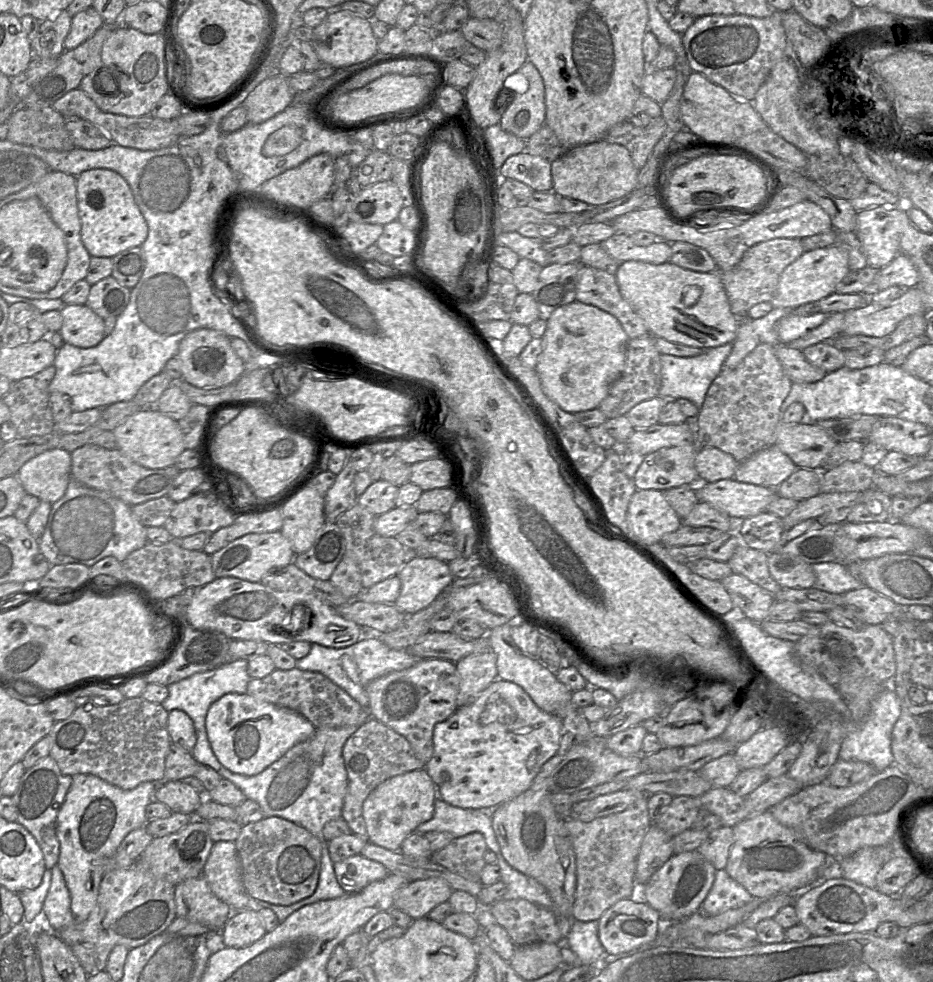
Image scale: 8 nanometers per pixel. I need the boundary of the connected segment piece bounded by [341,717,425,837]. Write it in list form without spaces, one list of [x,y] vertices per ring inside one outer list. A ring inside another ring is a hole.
[[[372,717],[346,740],[342,748],[342,757],[347,772],[348,786],[341,818],[347,822],[353,834],[366,837],[367,830],[362,816],[362,806],[368,795],[385,780],[420,770],[425,764],[415,757],[405,737]]]

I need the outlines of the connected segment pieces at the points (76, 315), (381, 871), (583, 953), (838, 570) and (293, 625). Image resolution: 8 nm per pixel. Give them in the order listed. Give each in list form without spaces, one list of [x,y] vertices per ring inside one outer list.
[[[86,304],[63,305],[59,311],[62,317],[59,333],[64,343],[90,348],[105,338],[104,319]]]
[[[354,855],[333,865],[340,887],[346,894],[363,890],[372,882],[384,879],[388,870],[381,863],[362,855]]]
[[[572,920],[570,929],[564,938],[564,945],[569,947],[582,964],[600,965],[605,960],[605,950],[598,938],[598,921],[578,921]]]
[[[824,562],[811,565],[816,576],[813,588],[843,595],[850,590],[861,588],[863,583],[856,580],[847,567],[838,562]]]
[[[216,577],[198,588],[186,607],[186,619],[195,629],[217,631],[229,639],[264,641],[280,645],[307,641],[331,648],[346,648],[361,639],[361,626],[339,615],[335,607],[301,589],[278,591],[261,582],[237,577]]]

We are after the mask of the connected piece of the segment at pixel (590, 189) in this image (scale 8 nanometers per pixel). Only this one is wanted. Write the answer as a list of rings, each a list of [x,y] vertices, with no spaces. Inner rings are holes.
[[[599,140],[569,149],[551,163],[553,192],[558,197],[583,201],[592,206],[619,199],[637,186],[639,169],[633,164],[628,150],[617,143]]]

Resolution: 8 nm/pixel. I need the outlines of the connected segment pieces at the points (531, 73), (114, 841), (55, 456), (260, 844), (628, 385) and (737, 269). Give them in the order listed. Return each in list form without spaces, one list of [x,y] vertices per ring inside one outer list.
[[[527,60],[504,81],[503,86],[504,93],[497,97],[497,104],[504,108],[499,125],[507,133],[528,139],[545,122],[545,89],[542,77],[534,64]]]
[[[91,774],[72,776],[65,800],[56,819],[56,835],[60,844],[57,866],[62,871],[71,898],[71,912],[75,922],[85,921],[96,906],[99,887],[103,876],[108,871],[109,859],[120,846],[128,833],[143,827],[148,822],[146,807],[154,800],[154,795],[161,782],[143,782],[131,790],[123,790]]]
[[[60,448],[45,451],[25,462],[16,474],[27,494],[54,503],[66,492],[71,479],[71,453]]]
[[[264,817],[242,826],[235,845],[243,885],[252,898],[286,906],[314,893],[319,880],[323,841],[304,827],[280,817]]]
[[[649,334],[629,339],[623,372],[612,384],[607,396],[598,406],[607,419],[625,415],[638,403],[659,396],[661,386],[661,354],[656,349],[654,338],[654,336]]]
[[[776,238],[750,247],[733,269],[718,272],[728,296],[732,313],[741,319],[746,317],[748,310],[755,304],[770,302],[784,269],[804,252],[800,239]]]

